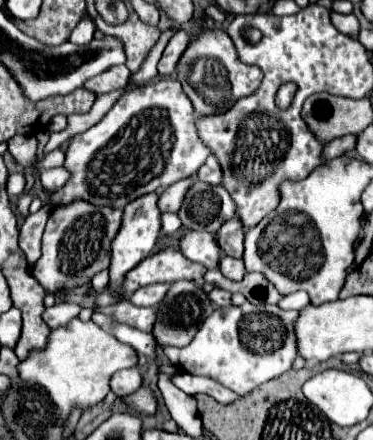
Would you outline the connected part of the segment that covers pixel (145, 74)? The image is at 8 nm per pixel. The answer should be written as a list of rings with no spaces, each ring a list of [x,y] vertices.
[[[171,27],[171,29],[167,29],[167,31],[163,31],[163,33],[161,33],[161,37],[157,39],[157,43],[155,43],[155,45],[153,45],[153,49],[149,51],[149,55],[145,57],[145,61],[143,61],[141,69],[139,69],[135,75],[131,75],[133,83],[141,85],[141,83],[145,83],[145,81],[149,81],[149,79],[153,79],[153,77],[157,77],[157,75],[159,75],[159,73],[157,73],[157,61],[161,59],[161,53],[163,53],[165,45],[169,43],[169,39],[171,39],[175,33],[177,33],[177,29],[175,29],[175,27]]]

